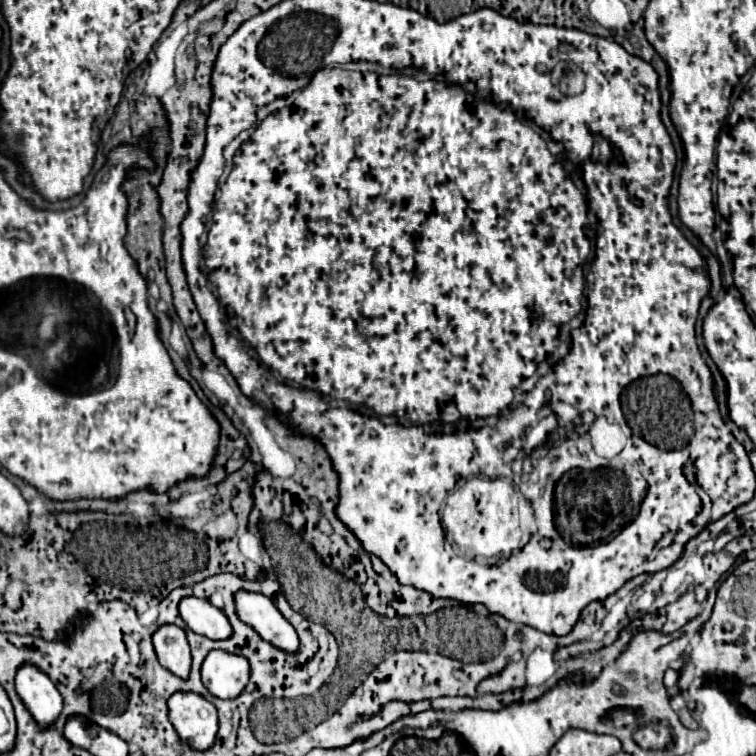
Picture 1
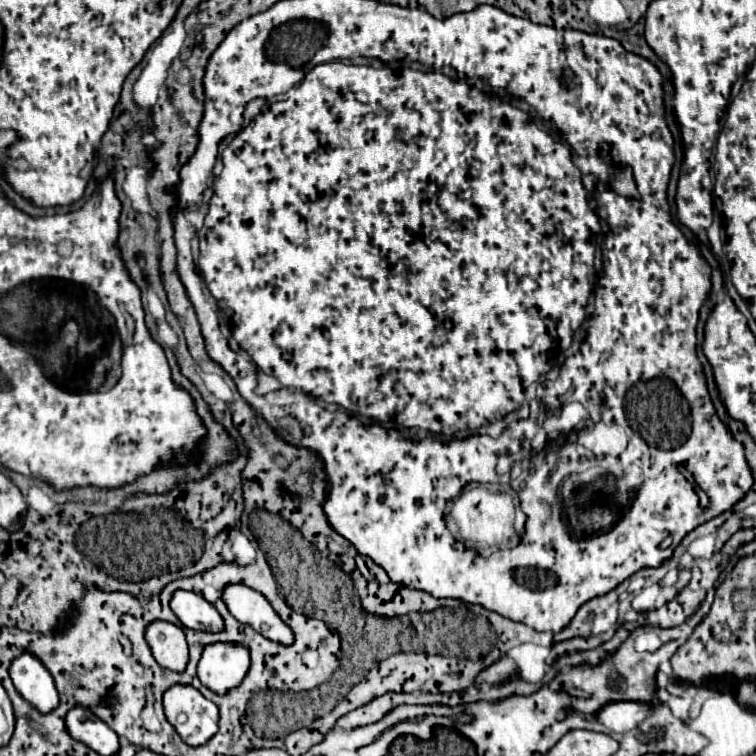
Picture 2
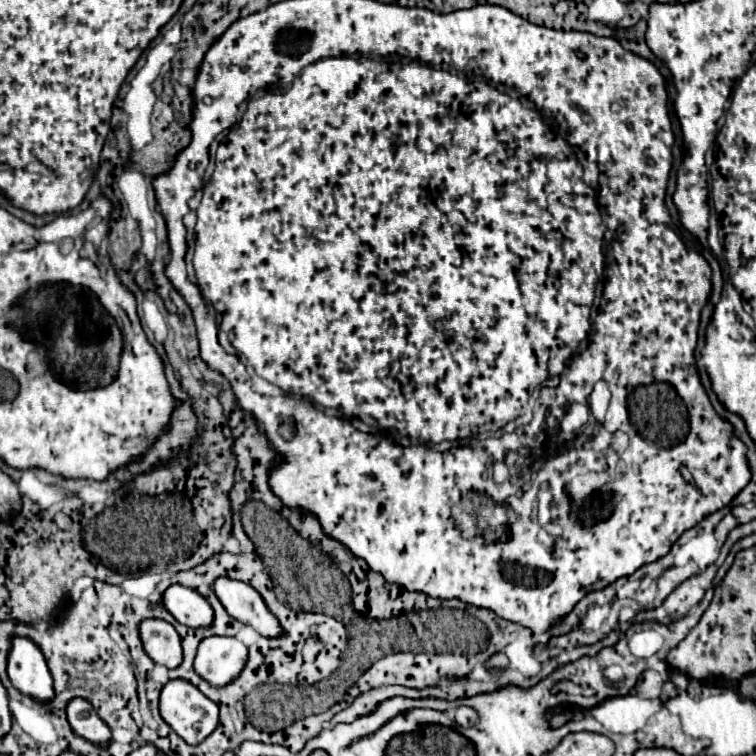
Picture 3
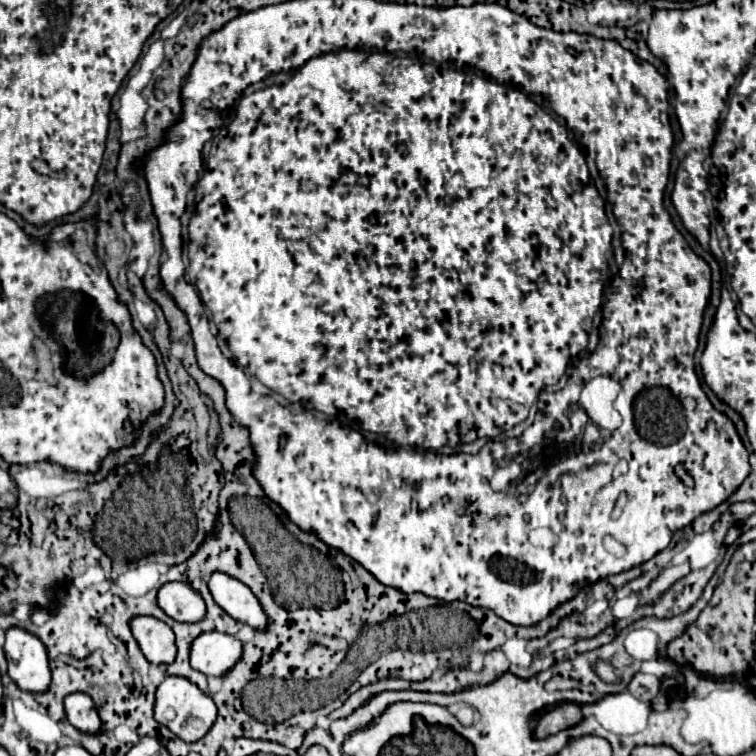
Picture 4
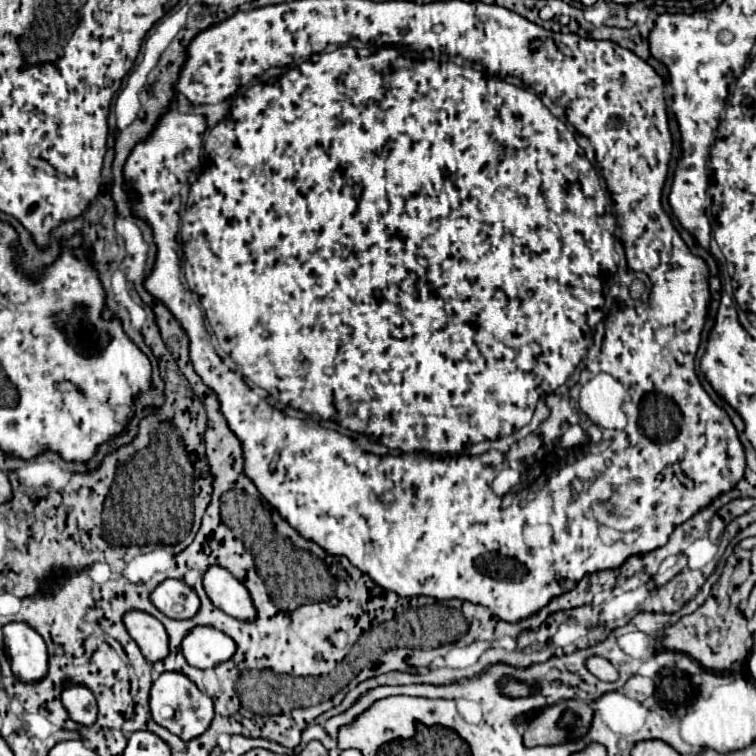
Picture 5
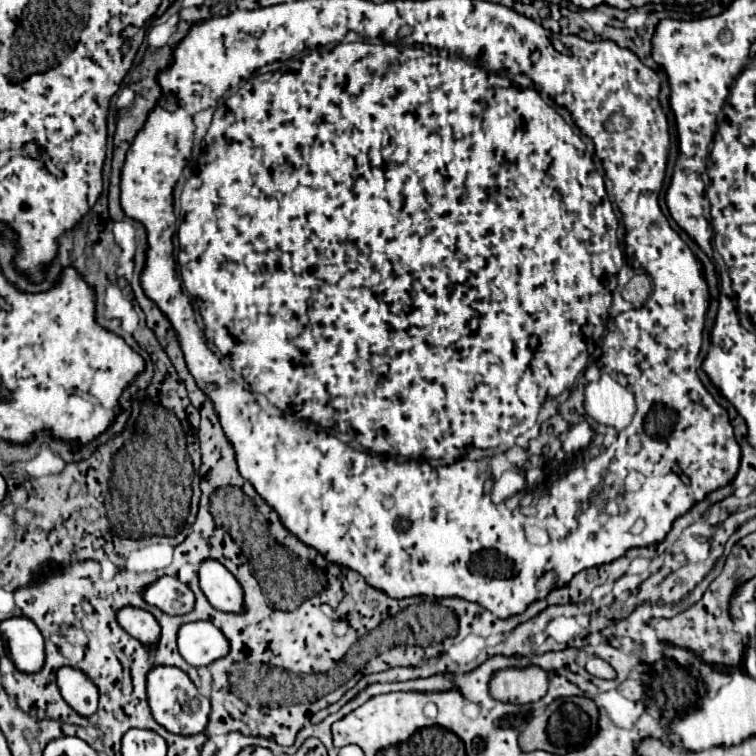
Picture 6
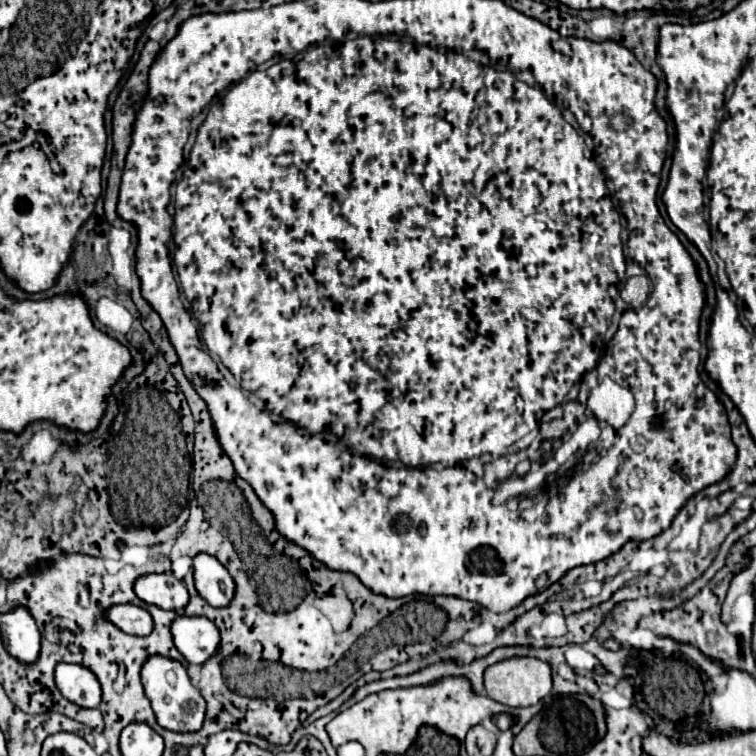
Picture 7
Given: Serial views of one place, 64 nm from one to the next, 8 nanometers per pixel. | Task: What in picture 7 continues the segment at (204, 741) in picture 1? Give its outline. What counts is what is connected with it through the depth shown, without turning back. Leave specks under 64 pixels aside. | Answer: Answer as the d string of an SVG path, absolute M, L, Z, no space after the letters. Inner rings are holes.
M162 656L148 658L148 662L142 668L142 684L156 714L156 720L162 728L172 732L198 732L202 728L206 702L180 662Z

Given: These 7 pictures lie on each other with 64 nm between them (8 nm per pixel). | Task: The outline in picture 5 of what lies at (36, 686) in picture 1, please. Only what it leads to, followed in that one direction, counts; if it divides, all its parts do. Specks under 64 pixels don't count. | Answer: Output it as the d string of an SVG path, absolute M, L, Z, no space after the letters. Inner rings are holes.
M10 622L2 630L12 674L26 684L44 680L48 676L48 652L42 636L24 622Z

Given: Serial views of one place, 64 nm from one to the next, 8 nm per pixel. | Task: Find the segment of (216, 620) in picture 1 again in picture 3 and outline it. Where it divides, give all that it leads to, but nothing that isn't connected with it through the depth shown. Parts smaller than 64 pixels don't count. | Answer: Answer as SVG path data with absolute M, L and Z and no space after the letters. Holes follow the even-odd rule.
M174 584L164 594L164 606L184 626L200 628L212 624L212 606L196 590Z

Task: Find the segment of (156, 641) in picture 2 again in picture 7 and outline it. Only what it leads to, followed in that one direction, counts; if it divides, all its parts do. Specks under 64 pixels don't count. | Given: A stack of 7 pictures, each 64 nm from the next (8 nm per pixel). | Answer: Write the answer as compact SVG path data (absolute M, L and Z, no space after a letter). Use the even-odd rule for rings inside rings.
M120 604L112 606L104 614L112 624L116 624L126 634L134 636L148 636L152 632L152 618L150 614L134 604Z

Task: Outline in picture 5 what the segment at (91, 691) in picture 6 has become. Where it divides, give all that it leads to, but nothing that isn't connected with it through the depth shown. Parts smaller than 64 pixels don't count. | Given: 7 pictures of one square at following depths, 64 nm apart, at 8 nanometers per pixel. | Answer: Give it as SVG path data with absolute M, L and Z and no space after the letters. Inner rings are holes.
M66 686L62 692L62 704L76 724L92 726L96 722L96 698L86 686Z

